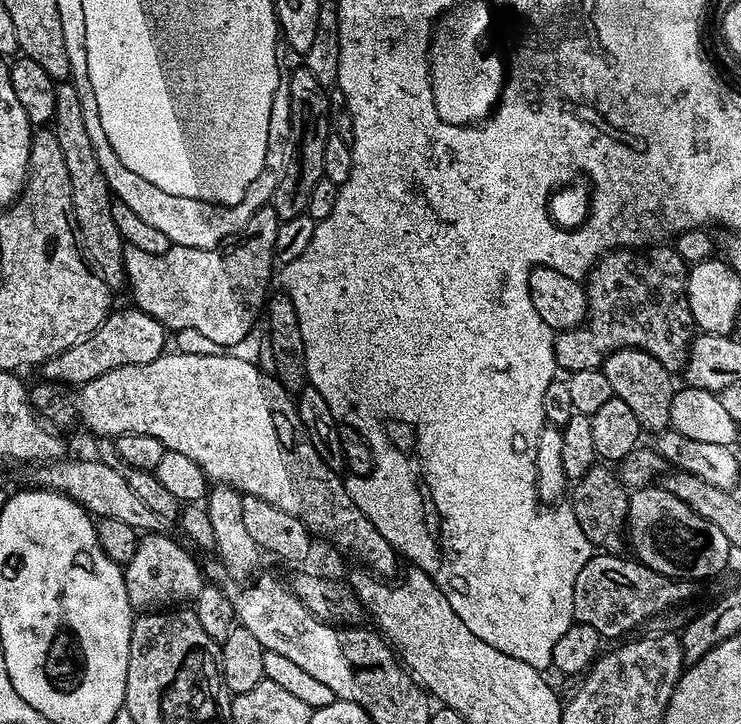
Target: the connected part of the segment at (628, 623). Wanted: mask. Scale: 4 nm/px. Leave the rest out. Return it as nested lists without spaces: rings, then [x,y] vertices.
[[[624,554],[589,555],[586,566],[582,566],[582,570],[578,573],[578,582],[574,582],[572,619],[577,624],[594,626],[594,630],[598,630],[601,638],[624,635],[624,637],[627,637],[632,634],[627,634],[627,632],[634,631],[639,624],[644,624],[647,620],[662,615],[667,608],[676,608],[679,604],[686,603],[696,592],[697,585],[693,581],[675,580],[669,576],[663,576],[654,570],[650,570],[650,566],[641,564],[639,560],[625,556]]]

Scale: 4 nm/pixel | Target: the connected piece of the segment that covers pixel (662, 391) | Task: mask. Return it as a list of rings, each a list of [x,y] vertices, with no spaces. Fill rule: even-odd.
[[[620,348],[605,358],[602,371],[606,374],[606,382],[610,382],[613,397],[630,406],[645,433],[659,434],[669,427],[674,376],[662,366],[662,362],[658,362],[658,358],[637,348]]]

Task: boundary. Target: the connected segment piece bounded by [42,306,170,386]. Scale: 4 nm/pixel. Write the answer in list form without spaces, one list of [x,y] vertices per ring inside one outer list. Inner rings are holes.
[[[117,307],[109,311],[108,317],[89,336],[62,350],[62,354],[44,361],[42,371],[48,375],[45,377],[49,381],[65,386],[73,386],[72,384],[83,386],[115,368],[138,366],[142,362],[154,362],[154,358],[163,356],[166,351],[164,343],[167,340],[169,343],[170,340],[164,325],[150,318],[150,314],[146,314],[141,308],[127,307],[120,309]]]

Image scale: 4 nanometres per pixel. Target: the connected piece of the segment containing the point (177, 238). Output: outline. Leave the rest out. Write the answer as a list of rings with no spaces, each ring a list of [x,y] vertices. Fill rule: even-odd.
[[[76,70],[73,71],[70,80],[80,95],[86,130],[90,133],[90,142],[94,142],[94,154],[98,154],[98,166],[102,166],[102,174],[106,174],[106,182],[112,187],[113,197],[130,206],[130,210],[134,210],[134,214],[138,214],[138,218],[142,218],[146,226],[154,226],[162,230],[162,234],[166,234],[166,238],[170,238],[172,244],[191,248],[215,248],[235,236],[240,227],[259,208],[265,207],[271,201],[272,192],[277,184],[272,181],[272,160],[268,155],[263,158],[260,171],[253,176],[252,180],[249,180],[239,200],[235,201],[212,200],[208,197],[169,192],[167,188],[162,188],[155,181],[148,180],[147,176],[136,172],[136,169],[132,169],[131,165],[124,161],[112,144],[111,137],[106,135],[92,75],[85,70]],[[260,176],[268,176],[268,184],[264,184]]]

